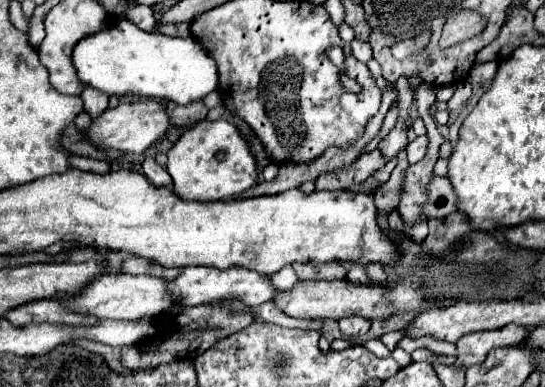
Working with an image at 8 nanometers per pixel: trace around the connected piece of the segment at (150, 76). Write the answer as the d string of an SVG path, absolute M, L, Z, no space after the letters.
M118 20L108 30L84 38L74 48L78 78L96 90L114 96L142 96L190 104L218 88L214 58L194 38L172 38L160 32L144 32L130 20Z

